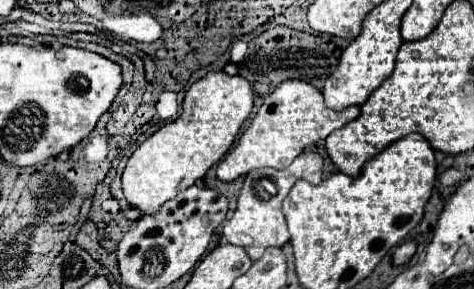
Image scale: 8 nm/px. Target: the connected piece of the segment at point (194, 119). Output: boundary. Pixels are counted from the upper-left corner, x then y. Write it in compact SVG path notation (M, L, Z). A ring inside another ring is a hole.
M219 70L197 80L185 92L181 114L173 122L161 126L129 158L121 178L127 202L137 206L143 214L153 214L163 202L195 184L195 180L203 178L207 170L231 148L251 110L253 90L243 76L229 76Z

